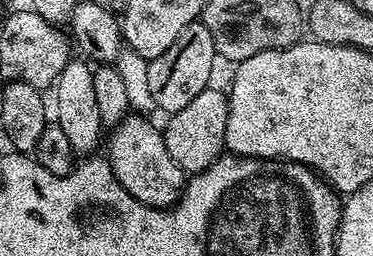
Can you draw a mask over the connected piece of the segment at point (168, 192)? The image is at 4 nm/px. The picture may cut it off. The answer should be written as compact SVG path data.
M134 116L138 118L126 118L114 131L109 131L110 151L108 157L110 167L120 180L120 184L136 200L140 200L145 206L155 206L161 210L169 210L182 199L182 189L186 187L188 175L186 171L172 160L168 153L166 140L161 129L158 130L149 122L149 117Z

